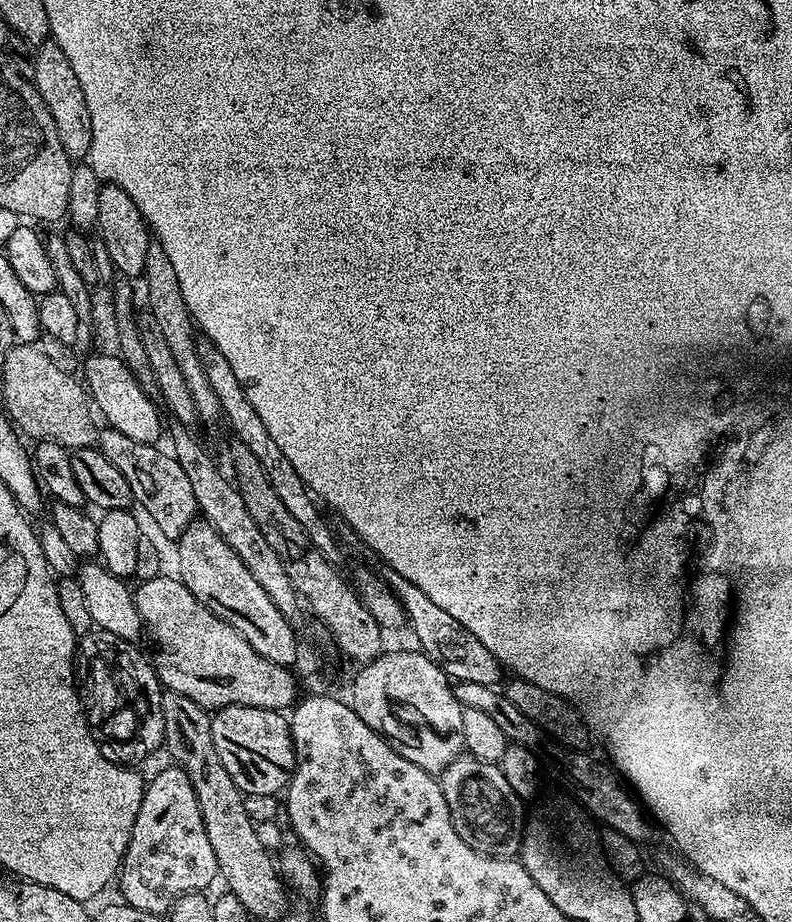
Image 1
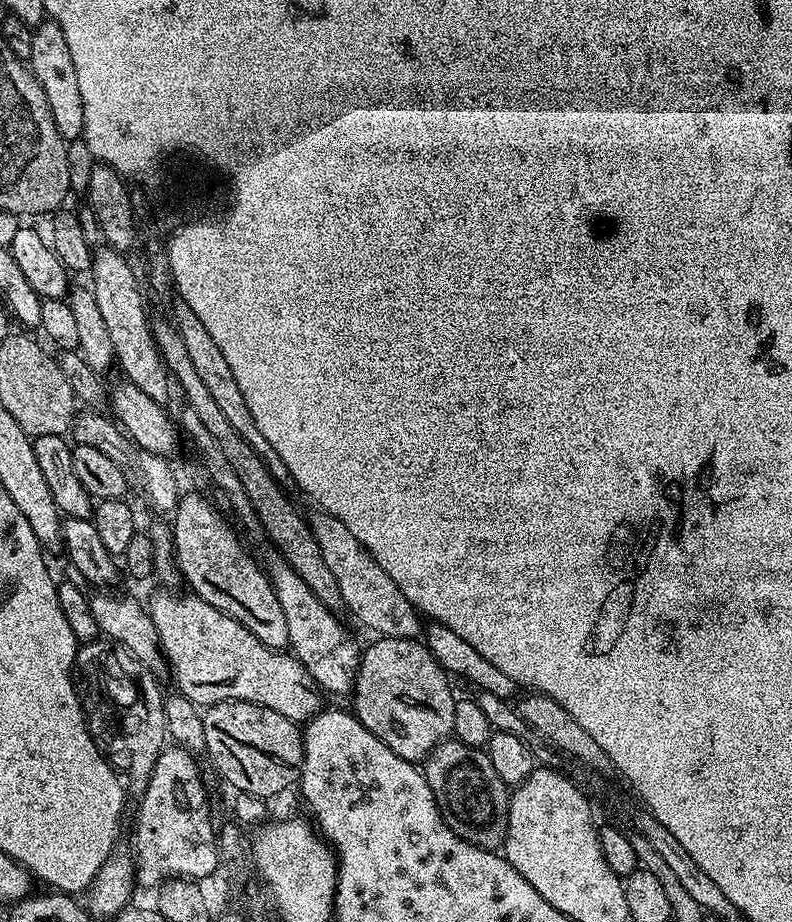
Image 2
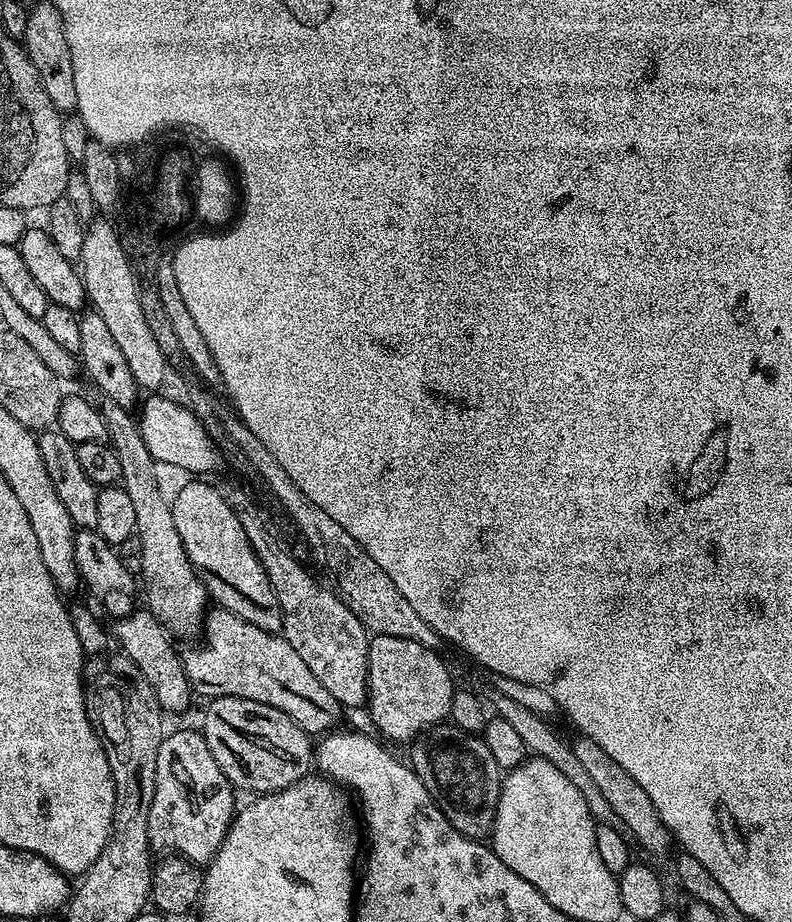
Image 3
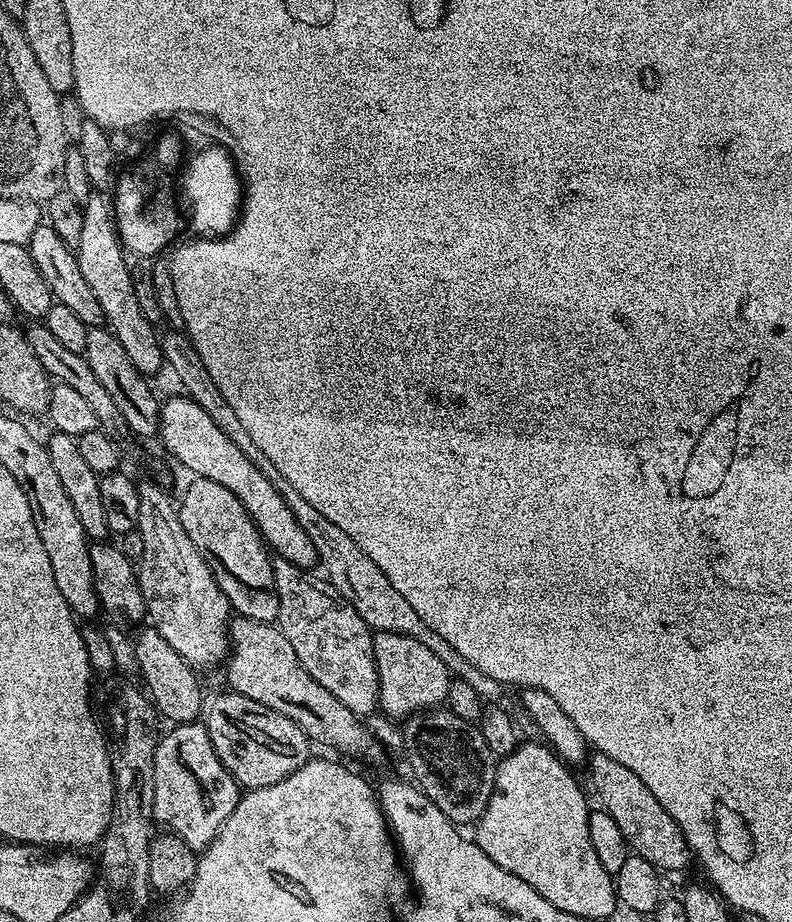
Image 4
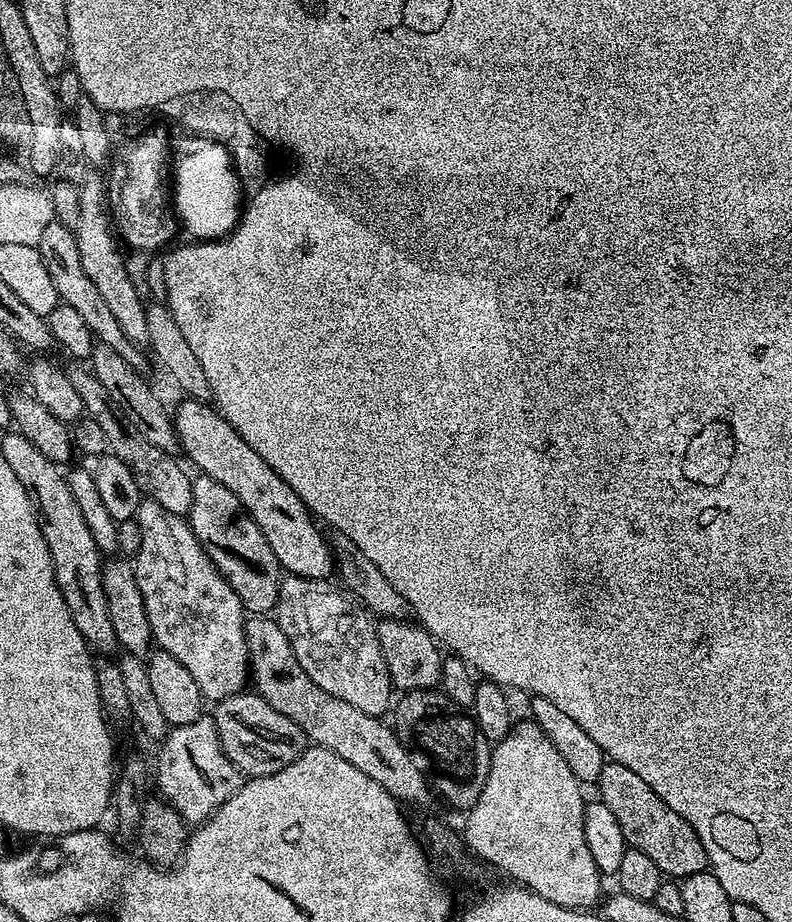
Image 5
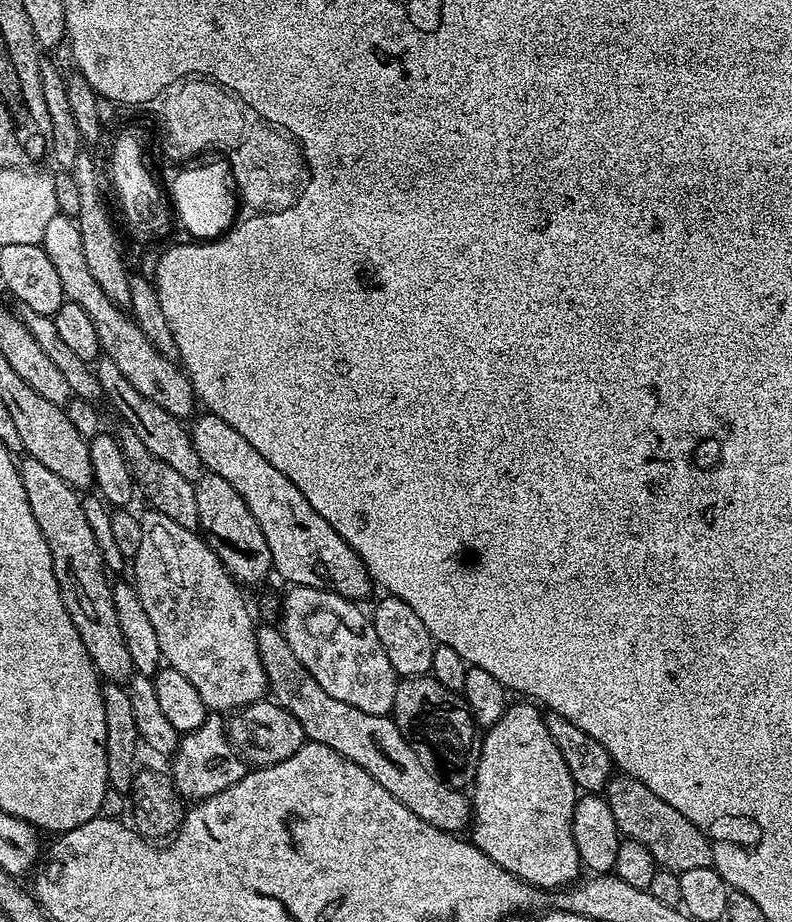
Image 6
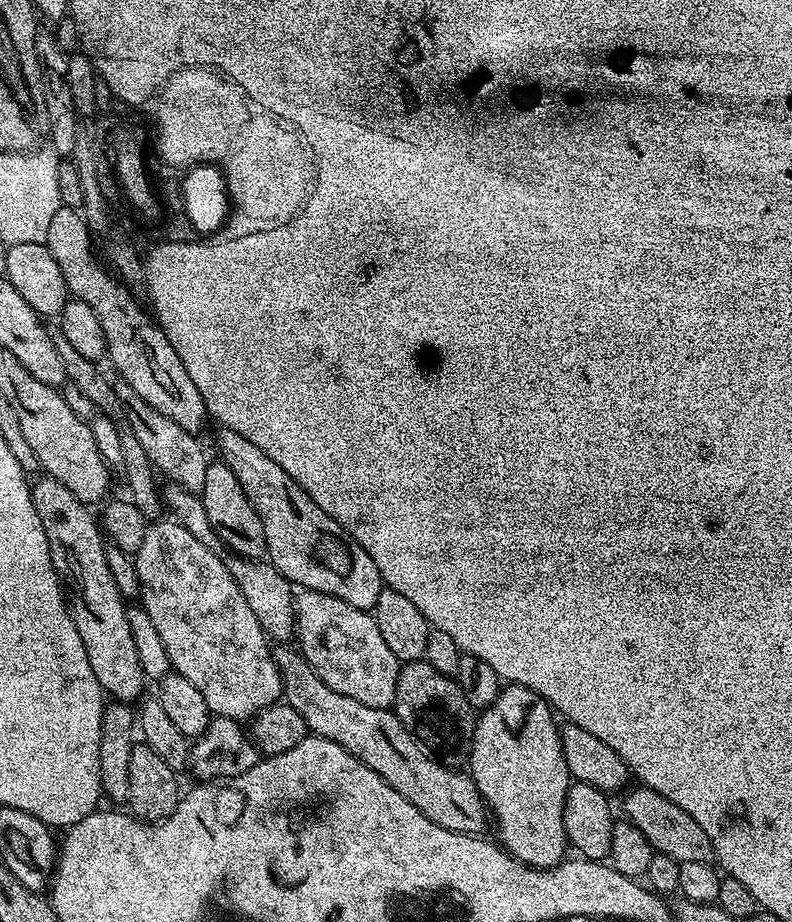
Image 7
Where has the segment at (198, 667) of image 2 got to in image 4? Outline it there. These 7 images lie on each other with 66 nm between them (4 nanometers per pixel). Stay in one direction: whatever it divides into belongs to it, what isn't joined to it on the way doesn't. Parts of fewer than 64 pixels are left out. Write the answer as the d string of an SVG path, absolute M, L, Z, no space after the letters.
M233 615L230 620L230 655L226 661L228 668L227 687L238 695L260 702L284 714L296 722L313 745L325 744L333 748L341 757L353 756L368 764L380 764L384 760L384 748L376 741L376 736L367 728L361 717L355 716L326 686L318 686L314 678L298 662L294 646L282 634L279 626L272 622L258 622L254 618Z

